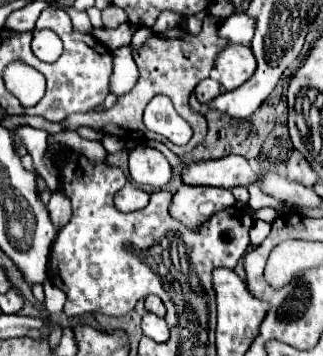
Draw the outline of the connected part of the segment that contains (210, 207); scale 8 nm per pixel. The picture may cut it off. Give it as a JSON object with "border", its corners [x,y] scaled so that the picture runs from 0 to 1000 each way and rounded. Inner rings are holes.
{"border":[[[560,522],[523,573],[523,601],[573,629],[585,646],[616,646],[659,596],[697,590],[728,573],[728,556],[697,528],[653,522]]]}

